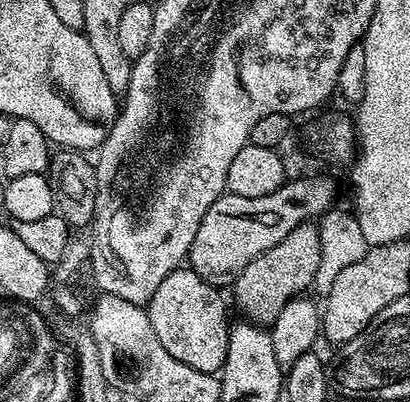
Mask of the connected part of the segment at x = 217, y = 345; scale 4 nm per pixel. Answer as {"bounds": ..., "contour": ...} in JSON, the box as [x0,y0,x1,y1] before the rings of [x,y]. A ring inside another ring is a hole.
{"bounds":[148,266,231,374],"contour":[[[182,266],[159,282],[159,290],[155,290],[148,302],[151,326],[155,326],[159,342],[163,342],[163,346],[174,358],[179,358],[179,362],[187,362],[187,366],[195,370],[217,374],[225,365],[231,319],[221,296],[224,295],[203,282],[192,268]]]}

